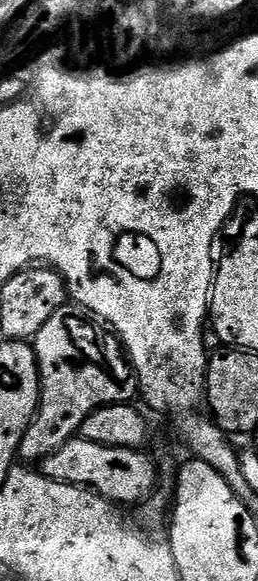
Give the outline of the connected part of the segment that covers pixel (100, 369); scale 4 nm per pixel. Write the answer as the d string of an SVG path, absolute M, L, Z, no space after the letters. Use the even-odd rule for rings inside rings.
M67 305L52 313L52 318L44 324L44 329L40 329L40 333L34 336L32 346L38 358L38 374L42 376L42 393L38 414L27 429L22 444L18 446L18 454L23 460L47 459L49 455L56 453L56 449L60 449L81 432L84 421L93 411L117 403L130 403L133 395L139 394L138 376L134 373L127 352L117 338L102 339L102 330L104 327L97 315L84 307Z

